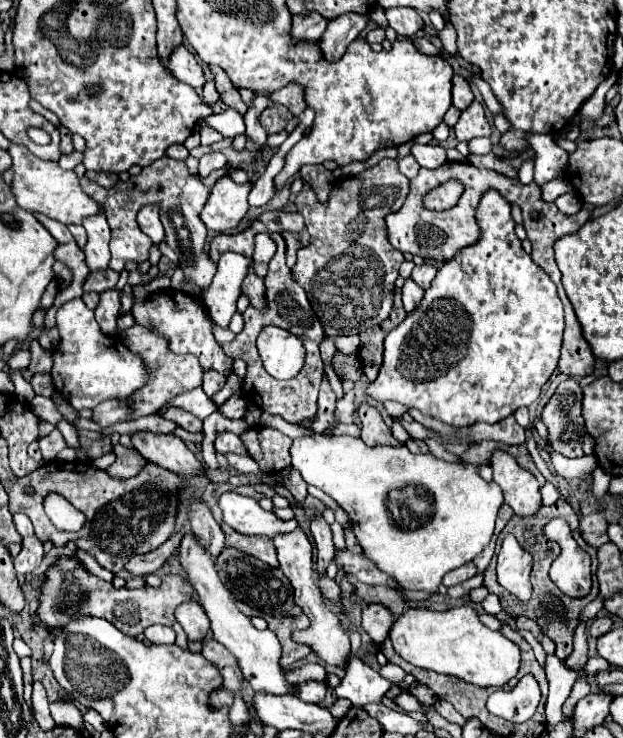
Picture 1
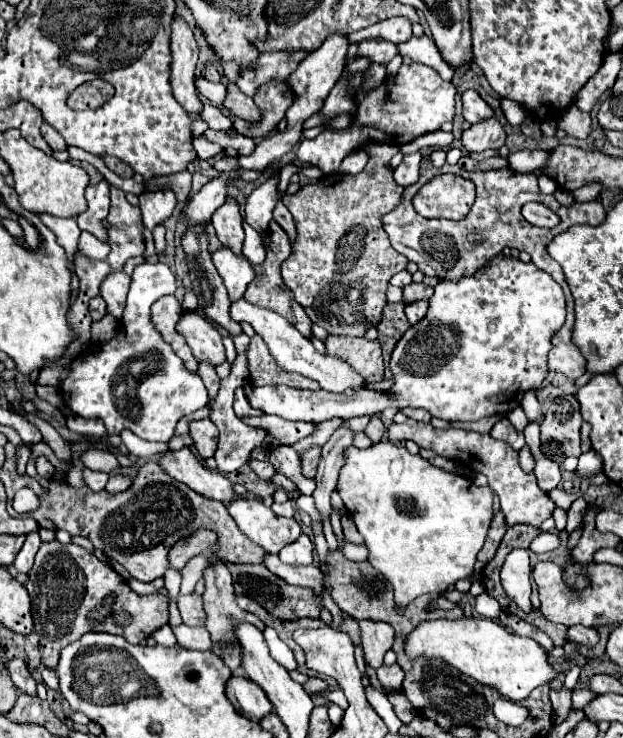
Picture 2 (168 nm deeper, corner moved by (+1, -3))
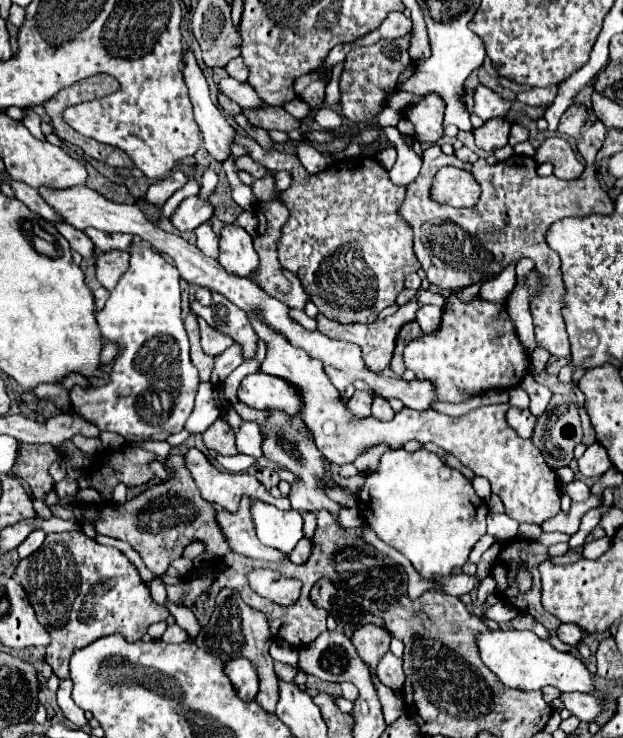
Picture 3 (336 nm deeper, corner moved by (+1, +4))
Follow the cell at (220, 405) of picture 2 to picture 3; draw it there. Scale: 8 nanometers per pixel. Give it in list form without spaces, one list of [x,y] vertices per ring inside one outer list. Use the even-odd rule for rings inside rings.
[[[233,344],[229,350],[225,350],[221,356],[215,356],[215,366],[211,374],[211,384],[221,386],[227,376],[243,362],[243,348],[241,344]]]

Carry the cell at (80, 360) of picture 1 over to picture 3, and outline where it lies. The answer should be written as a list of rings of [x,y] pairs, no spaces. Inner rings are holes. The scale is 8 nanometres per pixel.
[[[133,248],[131,250],[131,266],[121,276],[119,284],[110,292],[104,308],[97,313],[96,320],[102,335],[119,348],[119,356],[115,358],[109,378],[103,386],[73,386],[69,392],[71,404],[75,412],[95,424],[99,430],[109,430],[121,434],[125,440],[147,440],[147,438],[165,438],[169,434],[181,432],[187,416],[193,410],[193,400],[199,386],[199,372],[189,360],[189,340],[181,320],[181,288],[179,288],[179,272],[167,262],[159,252],[151,252],[151,248]]]

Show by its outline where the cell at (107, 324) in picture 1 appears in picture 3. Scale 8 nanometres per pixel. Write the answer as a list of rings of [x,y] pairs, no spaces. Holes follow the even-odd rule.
[[[107,252],[99,254],[95,260],[95,270],[97,270],[97,280],[101,282],[103,288],[113,290],[119,282],[119,278],[127,272],[129,268],[129,252]]]

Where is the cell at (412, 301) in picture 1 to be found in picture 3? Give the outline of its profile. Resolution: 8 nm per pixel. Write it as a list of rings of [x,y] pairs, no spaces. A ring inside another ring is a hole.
[[[421,306],[417,310],[417,324],[423,332],[433,332],[433,328],[437,328],[437,320],[441,320],[439,306]]]

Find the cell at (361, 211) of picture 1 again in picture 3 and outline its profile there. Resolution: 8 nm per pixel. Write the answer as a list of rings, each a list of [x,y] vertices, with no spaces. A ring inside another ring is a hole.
[[[235,132],[235,142],[243,146],[265,168],[273,172],[287,170],[293,176],[293,184],[283,192],[289,220],[283,226],[283,236],[279,240],[281,266],[297,274],[309,300],[319,308],[323,316],[341,324],[369,324],[377,320],[377,314],[383,308],[395,304],[395,296],[403,288],[403,276],[421,268],[419,260],[413,254],[413,232],[409,232],[409,226],[403,224],[403,220],[399,220],[397,216],[397,208],[405,196],[405,186],[393,184],[387,170],[369,156],[339,160],[319,174],[309,174],[297,156],[277,150],[265,152],[247,134]]]

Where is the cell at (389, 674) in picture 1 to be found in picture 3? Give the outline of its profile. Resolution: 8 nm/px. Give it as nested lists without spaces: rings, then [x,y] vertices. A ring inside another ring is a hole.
[[[387,652],[377,666],[377,676],[385,686],[393,690],[401,690],[405,681],[401,658],[397,658],[393,652]]]

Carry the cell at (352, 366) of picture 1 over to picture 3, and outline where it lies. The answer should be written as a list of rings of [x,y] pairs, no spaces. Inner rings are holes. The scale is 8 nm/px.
[[[417,290],[417,294],[415,294],[415,298],[411,298],[407,304],[403,304],[403,306],[399,306],[399,310],[395,312],[395,314],[391,314],[389,318],[385,318],[385,320],[375,320],[375,322],[371,322],[371,324],[339,324],[339,322],[333,322],[333,320],[329,320],[329,318],[325,318],[323,314],[319,314],[317,316],[317,330],[321,332],[321,334],[325,334],[325,336],[329,336],[329,338],[335,338],[335,340],[345,340],[345,342],[353,342],[353,344],[357,344],[359,348],[361,348],[361,352],[363,352],[363,360],[365,360],[365,364],[367,364],[367,368],[373,372],[381,372],[381,370],[385,370],[387,366],[389,366],[389,360],[391,360],[391,356],[393,356],[393,348],[395,348],[395,336],[397,336],[397,332],[399,332],[399,328],[405,324],[405,322],[411,322],[411,320],[415,320],[415,312],[417,312],[417,308],[420,308],[424,305],[437,305],[443,306],[443,296],[441,294],[435,294],[435,292],[431,292],[431,290]]]

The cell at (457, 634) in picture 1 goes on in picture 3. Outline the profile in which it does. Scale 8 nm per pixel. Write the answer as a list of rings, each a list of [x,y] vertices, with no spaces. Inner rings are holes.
[[[485,630],[475,634],[475,644],[483,664],[497,674],[497,678],[517,690],[541,690],[551,684],[561,692],[591,692],[591,672],[573,654],[555,650],[547,640],[535,636],[535,632],[527,630]]]

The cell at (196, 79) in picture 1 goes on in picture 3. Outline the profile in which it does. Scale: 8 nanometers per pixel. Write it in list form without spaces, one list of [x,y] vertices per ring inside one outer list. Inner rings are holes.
[[[231,76],[221,78],[217,82],[217,90],[229,96],[233,102],[237,102],[241,108],[259,108],[263,104],[257,92],[253,92],[253,88],[247,82],[237,82]]]

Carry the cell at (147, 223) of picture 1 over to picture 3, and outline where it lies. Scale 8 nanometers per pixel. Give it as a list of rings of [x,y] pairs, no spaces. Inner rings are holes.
[[[173,172],[169,178],[153,182],[145,194],[145,200],[153,206],[163,206],[173,196],[173,192],[177,192],[185,184],[187,184],[187,176],[183,172]]]

